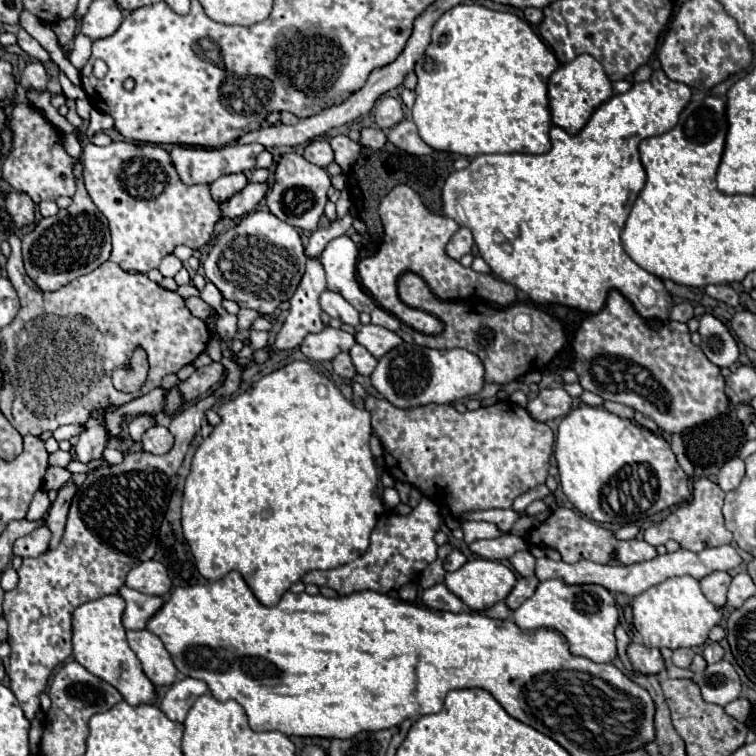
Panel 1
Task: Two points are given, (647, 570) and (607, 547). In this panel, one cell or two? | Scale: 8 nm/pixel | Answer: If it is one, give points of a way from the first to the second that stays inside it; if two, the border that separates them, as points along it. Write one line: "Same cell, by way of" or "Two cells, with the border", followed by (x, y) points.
Two cells, with the border (562, 560), (569, 564), (587, 559), (602, 565), (609, 563), (633, 565), (634, 563), (654, 559), (657, 555)

